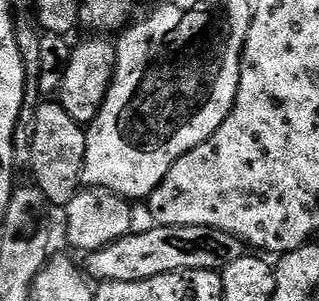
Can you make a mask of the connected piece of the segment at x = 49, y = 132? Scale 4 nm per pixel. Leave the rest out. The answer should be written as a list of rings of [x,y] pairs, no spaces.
[[[44,101],[32,122],[32,175],[34,186],[48,198],[53,208],[63,209],[80,190],[82,169],[86,161],[86,131],[59,101]]]

